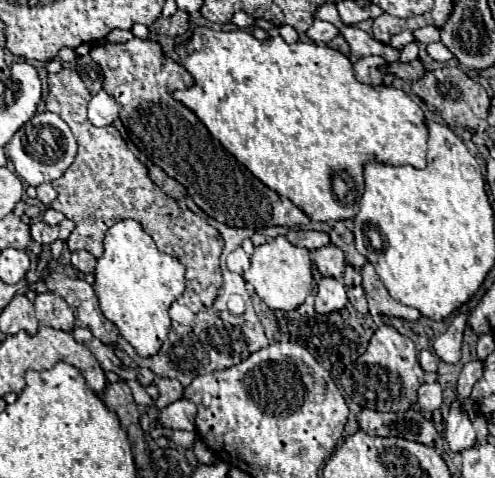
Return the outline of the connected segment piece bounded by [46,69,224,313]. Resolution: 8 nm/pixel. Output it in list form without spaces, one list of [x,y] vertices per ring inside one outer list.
[[[62,69],[62,73],[48,75],[48,99],[46,109],[60,115],[72,129],[78,141],[76,161],[68,167],[64,177],[56,179],[52,185],[58,191],[52,209],[64,213],[76,223],[76,229],[68,237],[70,251],[86,249],[94,257],[102,255],[102,241],[106,231],[122,221],[136,219],[142,223],[144,231],[156,241],[158,249],[180,257],[186,265],[186,291],[178,299],[180,305],[190,307],[198,313],[202,307],[212,307],[218,289],[222,287],[220,255],[224,249],[222,235],[202,217],[189,209],[182,209],[172,197],[168,197],[158,185],[148,177],[148,169],[140,163],[128,149],[116,127],[94,127],[86,117],[86,107],[90,93],[74,69]]]

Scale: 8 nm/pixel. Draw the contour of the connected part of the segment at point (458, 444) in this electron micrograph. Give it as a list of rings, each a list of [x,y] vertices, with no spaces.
[[[458,401],[452,403],[450,415],[446,419],[446,441],[452,451],[462,453],[466,449],[472,449],[476,445],[476,431],[468,419],[466,413],[458,409]]]

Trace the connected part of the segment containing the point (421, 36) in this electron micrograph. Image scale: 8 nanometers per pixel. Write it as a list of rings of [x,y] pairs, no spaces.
[[[428,25],[428,27],[422,27],[422,29],[416,29],[414,31],[414,39],[418,43],[428,43],[428,41],[438,41],[440,39],[440,29],[436,29],[434,25]]]

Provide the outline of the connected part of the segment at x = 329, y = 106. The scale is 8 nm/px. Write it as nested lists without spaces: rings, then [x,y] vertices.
[[[202,25],[194,29],[190,41],[174,49],[180,65],[194,77],[194,85],[172,93],[172,97],[186,105],[254,177],[278,195],[288,197],[310,219],[352,219],[364,193],[362,167],[368,161],[412,165],[416,169],[426,165],[428,131],[422,109],[398,87],[362,85],[354,77],[350,59],[336,49],[304,41],[288,45],[282,37],[258,41],[244,29],[214,31]]]

